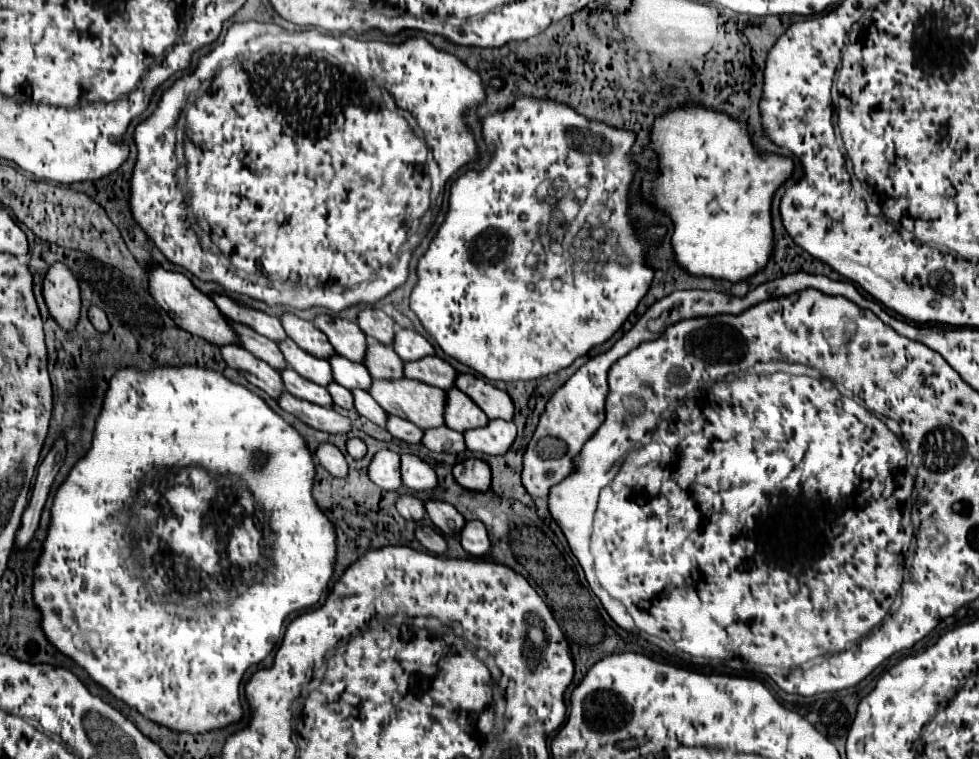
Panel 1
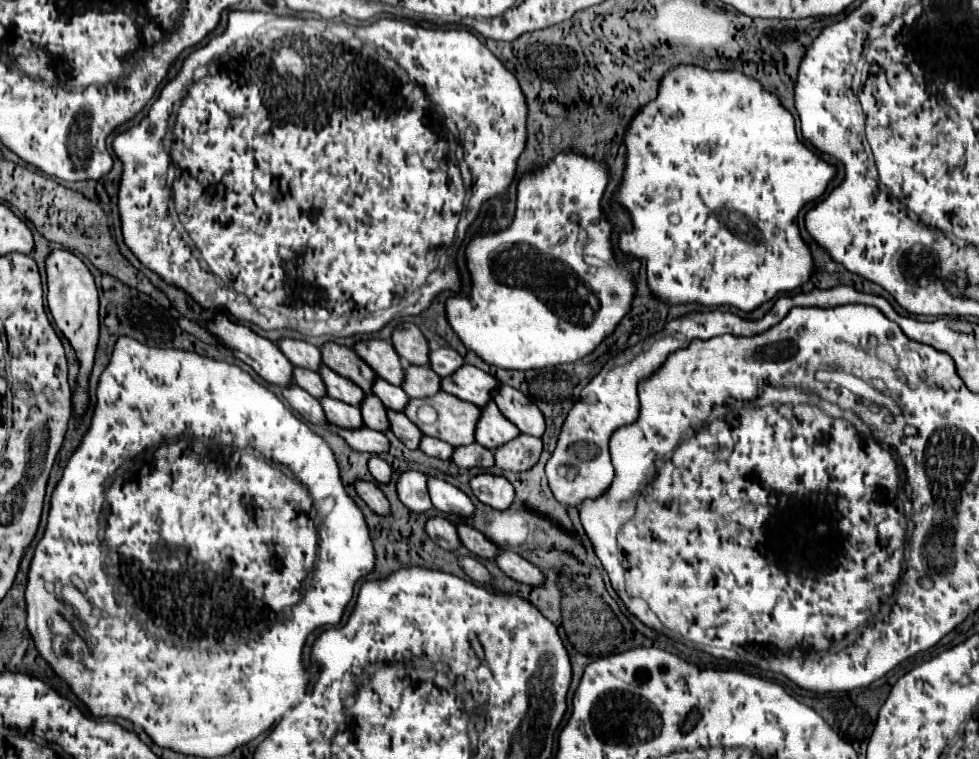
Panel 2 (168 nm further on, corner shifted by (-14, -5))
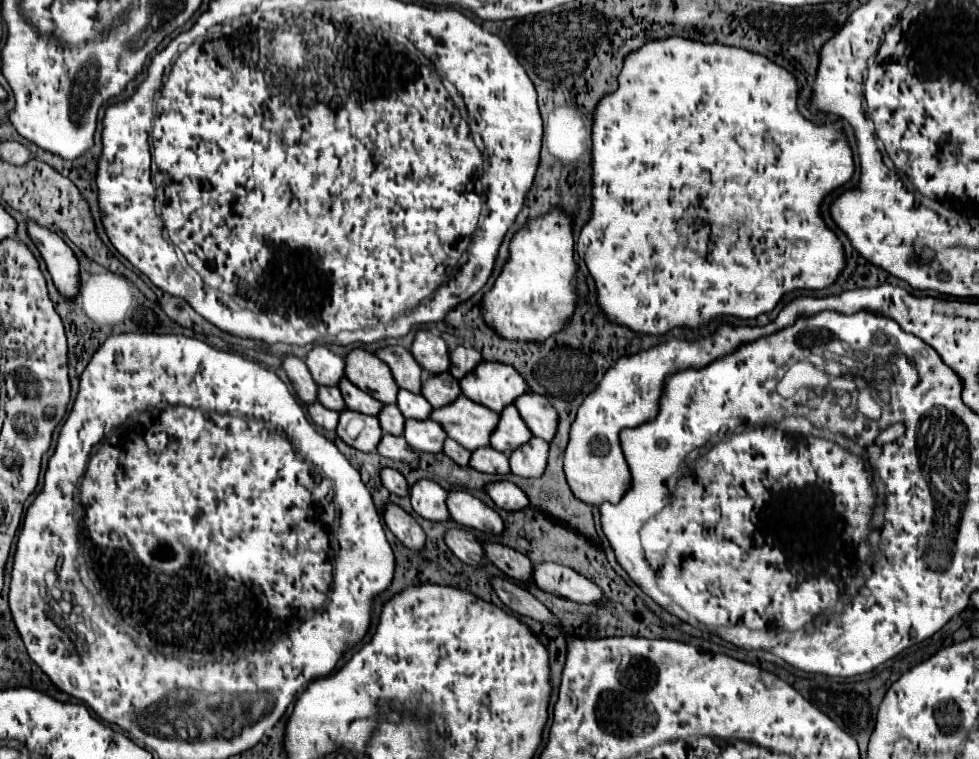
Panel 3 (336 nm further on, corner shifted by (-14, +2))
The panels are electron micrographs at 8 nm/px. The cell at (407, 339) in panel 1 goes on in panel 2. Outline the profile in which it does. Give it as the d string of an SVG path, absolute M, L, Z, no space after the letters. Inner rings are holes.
M452 348L432 350L430 352L430 362L432 362L432 370L438 372L438 376L442 376L442 378L454 374L460 366L464 366L464 358Z

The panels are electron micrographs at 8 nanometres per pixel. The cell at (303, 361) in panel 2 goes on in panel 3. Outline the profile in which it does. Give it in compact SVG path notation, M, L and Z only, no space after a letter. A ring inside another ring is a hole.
M316 345L304 359L312 379L318 385L338 385L340 377L344 375L344 359L334 355L328 347Z

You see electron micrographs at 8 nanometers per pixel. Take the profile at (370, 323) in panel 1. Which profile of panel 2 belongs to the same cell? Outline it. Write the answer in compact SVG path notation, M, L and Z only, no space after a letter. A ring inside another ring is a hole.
M416 324L398 326L392 334L392 344L408 364L430 366L430 346Z

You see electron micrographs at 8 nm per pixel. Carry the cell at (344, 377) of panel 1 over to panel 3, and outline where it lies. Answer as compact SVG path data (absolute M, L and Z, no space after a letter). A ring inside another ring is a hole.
M398 389L396 405L404 417L414 417L414 419L428 419L428 413L432 411L432 405L422 395L408 393L406 389Z

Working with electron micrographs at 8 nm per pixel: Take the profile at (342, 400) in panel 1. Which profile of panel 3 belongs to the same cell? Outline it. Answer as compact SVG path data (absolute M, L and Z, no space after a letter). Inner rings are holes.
M384 405L378 421L380 421L380 427L384 433L402 435L402 431L404 431L404 415L400 415L396 405Z

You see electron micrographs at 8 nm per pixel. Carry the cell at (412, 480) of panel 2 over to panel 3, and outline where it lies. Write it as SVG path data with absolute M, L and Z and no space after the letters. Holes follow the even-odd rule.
M416 481L410 487L410 501L414 511L428 521L446 521L450 517L446 509L446 491L436 481Z

